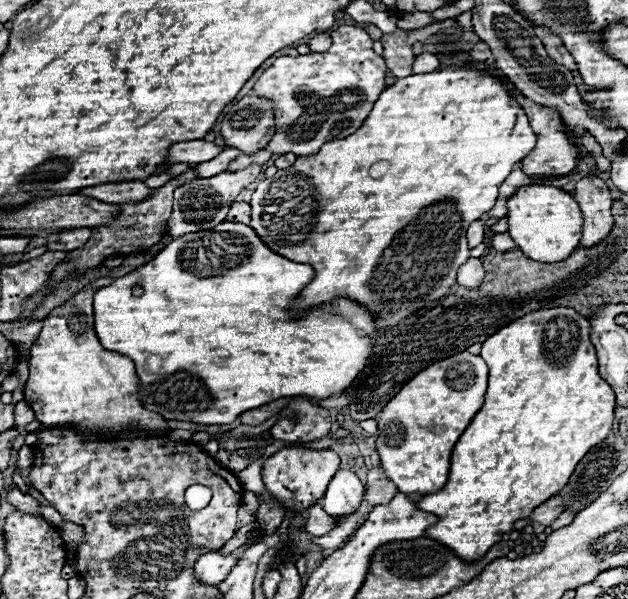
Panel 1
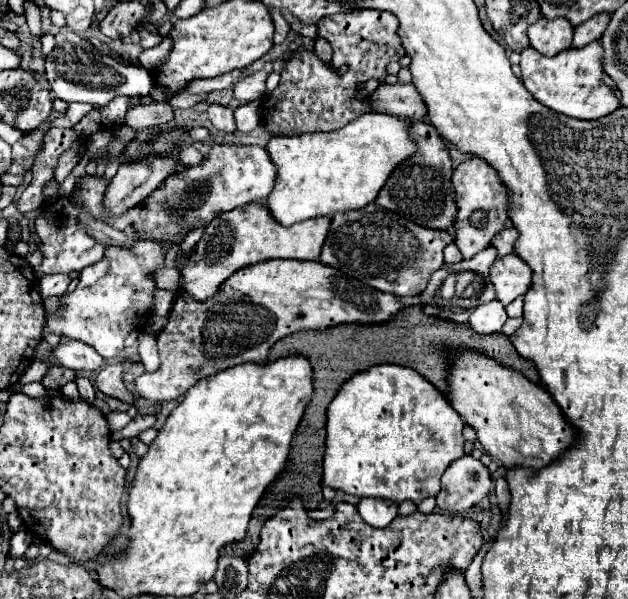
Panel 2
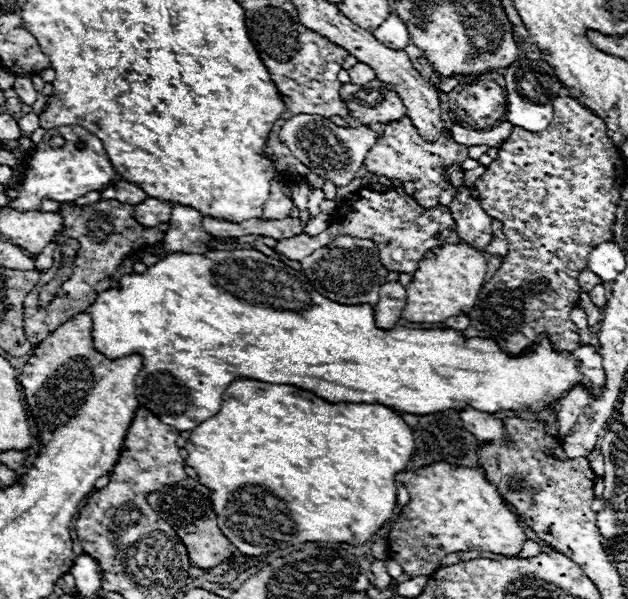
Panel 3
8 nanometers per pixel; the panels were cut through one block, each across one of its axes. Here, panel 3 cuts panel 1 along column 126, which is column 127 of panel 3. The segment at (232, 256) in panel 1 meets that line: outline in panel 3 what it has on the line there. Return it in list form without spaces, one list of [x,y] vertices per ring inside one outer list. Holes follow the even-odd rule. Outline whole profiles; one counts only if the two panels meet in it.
[[[254,248],[250,250],[210,250],[206,254],[168,254],[160,258],[156,264],[148,266],[146,272],[142,274],[126,274],[120,280],[122,288],[112,288],[102,294],[98,294],[96,302],[86,308],[86,312],[92,316],[92,340],[96,350],[104,352],[106,358],[116,360],[122,356],[130,354],[140,354],[142,356],[142,370],[136,376],[136,398],[142,406],[146,406],[152,414],[156,414],[164,424],[174,426],[178,432],[182,430],[192,430],[200,422],[212,418],[214,414],[220,412],[222,406],[222,394],[234,382],[234,378],[252,378],[252,380],[262,380],[270,384],[294,384],[302,390],[316,390],[320,398],[328,402],[368,402],[368,404],[384,404],[390,406],[392,410],[400,412],[410,412],[410,414],[432,414],[432,412],[442,412],[442,410],[462,410],[464,406],[472,406],[482,412],[498,412],[498,410],[530,410],[530,412],[540,412],[548,404],[556,402],[560,396],[564,396],[574,384],[586,382],[590,390],[600,388],[606,380],[604,370],[602,370],[602,358],[592,346],[580,346],[572,356],[564,352],[554,352],[552,344],[548,342],[546,336],[538,338],[538,344],[534,346],[532,352],[520,356],[520,358],[510,358],[506,356],[494,340],[484,340],[484,338],[470,338],[464,340],[458,330],[408,330],[404,326],[396,326],[394,330],[380,330],[374,324],[374,308],[368,304],[338,304],[330,302],[322,294],[318,294],[308,278],[300,270],[292,270],[280,260],[274,260]]]

